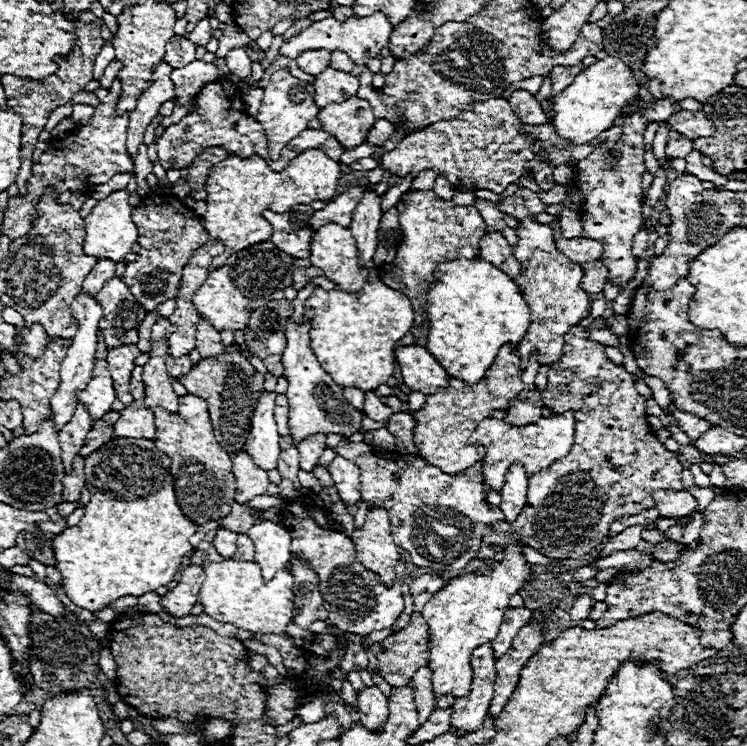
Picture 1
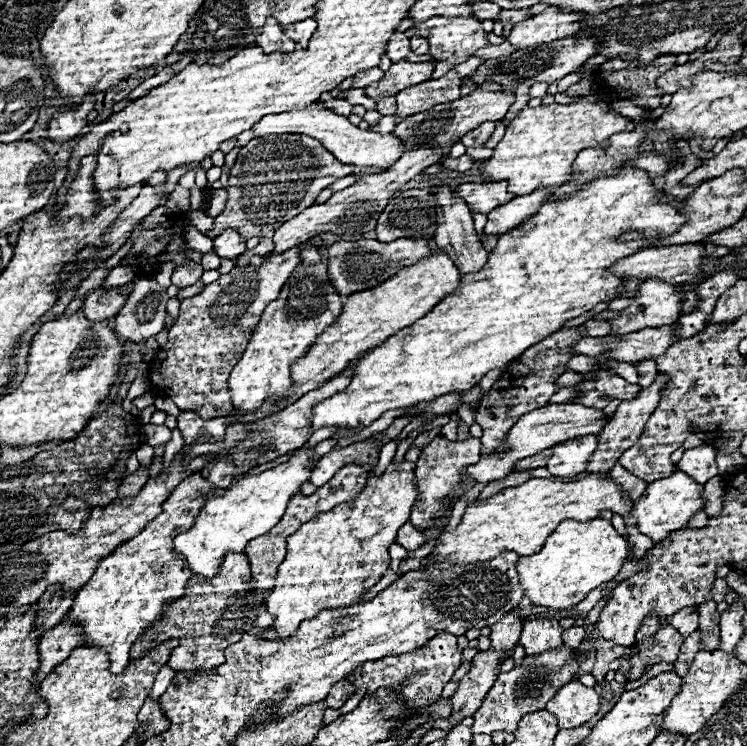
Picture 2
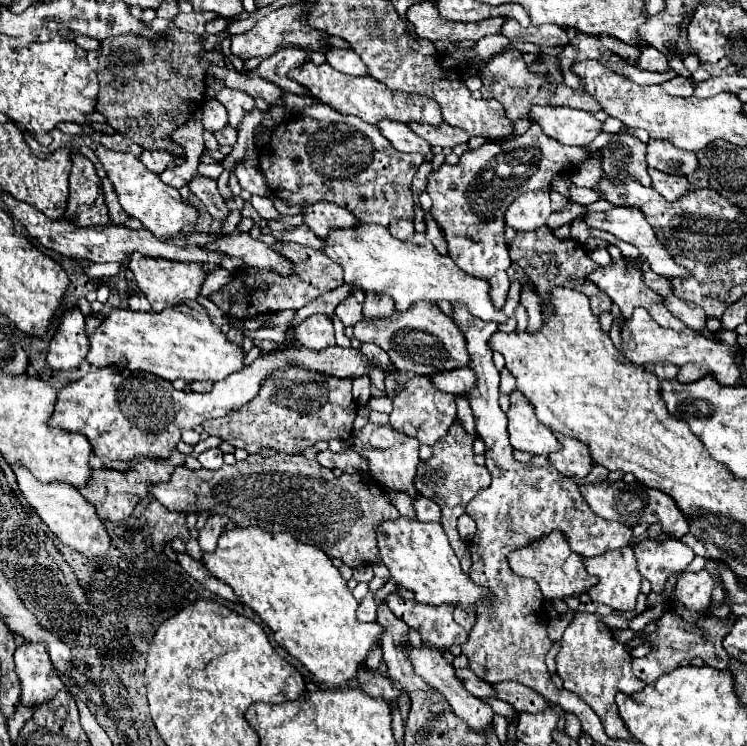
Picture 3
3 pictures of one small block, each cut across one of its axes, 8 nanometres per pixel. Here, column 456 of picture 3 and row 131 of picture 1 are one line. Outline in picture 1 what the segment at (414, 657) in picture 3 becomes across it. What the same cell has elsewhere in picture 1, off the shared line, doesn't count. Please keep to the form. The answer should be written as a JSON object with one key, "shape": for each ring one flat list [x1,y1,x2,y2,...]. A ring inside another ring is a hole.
{"shape":[[676,112,668,118,668,126,674,128,676,132,682,132,684,136,688,136,690,140,694,138,702,138,702,136,712,136,714,134,714,122,702,112]]}

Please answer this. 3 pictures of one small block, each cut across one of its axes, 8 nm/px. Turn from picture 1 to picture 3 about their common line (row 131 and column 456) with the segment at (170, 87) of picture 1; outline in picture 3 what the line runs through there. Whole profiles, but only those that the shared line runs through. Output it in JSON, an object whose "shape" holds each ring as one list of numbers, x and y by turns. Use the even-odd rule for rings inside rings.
{"shape":[[412,122,410,128,422,136,426,142,430,142,432,146,442,146,442,148,454,148,458,144,468,144,470,136,466,134,466,130,462,128,452,128,448,124,442,126,430,126,430,124,416,124]]}

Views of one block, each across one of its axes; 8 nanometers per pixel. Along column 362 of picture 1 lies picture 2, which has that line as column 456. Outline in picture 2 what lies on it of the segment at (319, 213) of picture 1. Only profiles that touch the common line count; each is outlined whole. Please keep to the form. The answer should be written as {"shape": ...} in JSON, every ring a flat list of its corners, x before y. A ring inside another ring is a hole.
{"shape":[[506,180,500,182,484,182,484,184,476,184,476,182,466,182,456,186,456,196,466,200,466,204,476,210,476,212,490,212,492,208,498,208,510,200,514,200,516,196,506,192]]}

